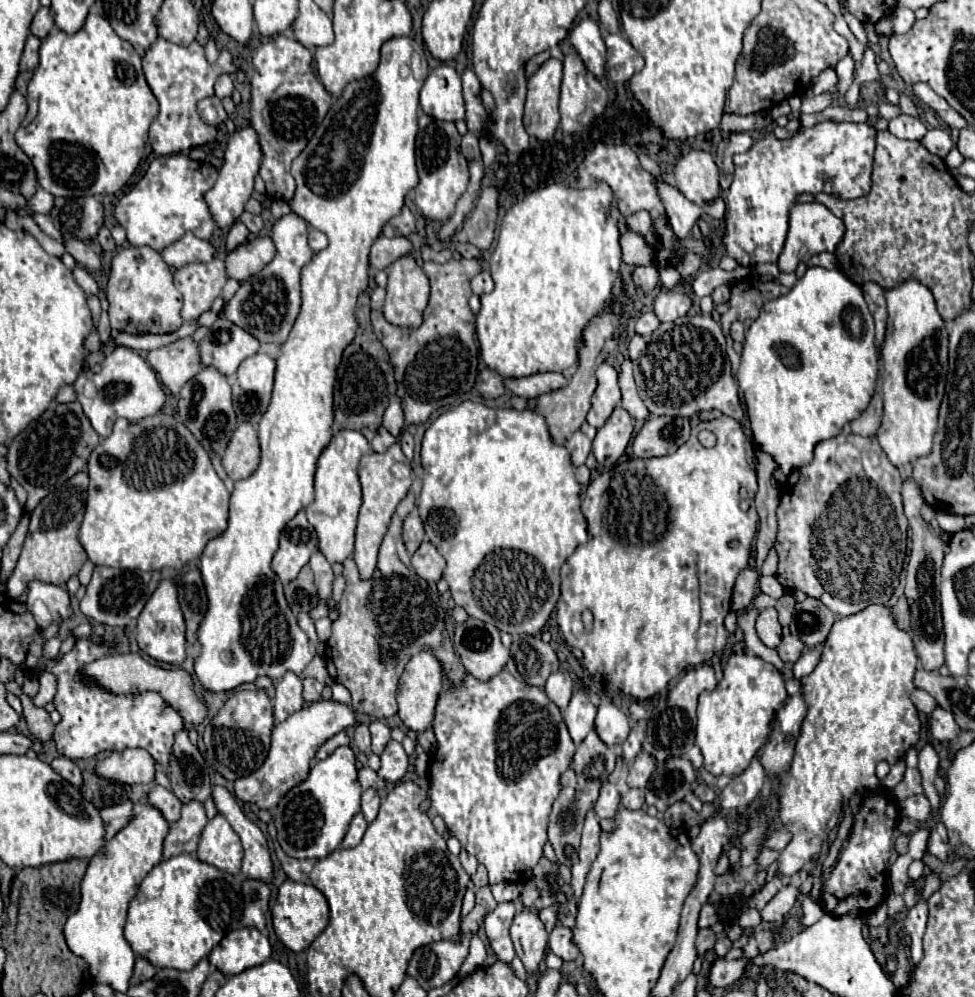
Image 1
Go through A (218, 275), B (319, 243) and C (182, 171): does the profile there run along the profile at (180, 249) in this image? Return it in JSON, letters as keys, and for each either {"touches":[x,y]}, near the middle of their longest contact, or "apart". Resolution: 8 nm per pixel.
{"A":{"touches":[194,262]},"B":"apart","C":{"touches":[182,236]}}

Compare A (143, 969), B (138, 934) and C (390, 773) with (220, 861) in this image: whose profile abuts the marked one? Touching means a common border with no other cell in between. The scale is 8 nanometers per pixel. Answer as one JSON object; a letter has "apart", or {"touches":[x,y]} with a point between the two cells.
{"A":"apart","B":{"touches":[215,865]},"C":"apart"}

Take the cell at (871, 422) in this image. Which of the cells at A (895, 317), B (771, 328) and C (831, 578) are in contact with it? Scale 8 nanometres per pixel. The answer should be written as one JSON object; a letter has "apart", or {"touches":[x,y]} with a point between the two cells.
{"A":{"touches":[882,411]},"B":{"touches":[863,409]},"C":{"touches":[860,434]}}

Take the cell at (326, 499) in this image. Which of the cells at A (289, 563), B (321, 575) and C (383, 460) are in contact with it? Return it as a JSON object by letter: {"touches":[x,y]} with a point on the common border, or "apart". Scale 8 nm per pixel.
{"A":{"touches":[313,526]},"B":{"touches":[325,556]},"C":{"touches":[361,500]}}

